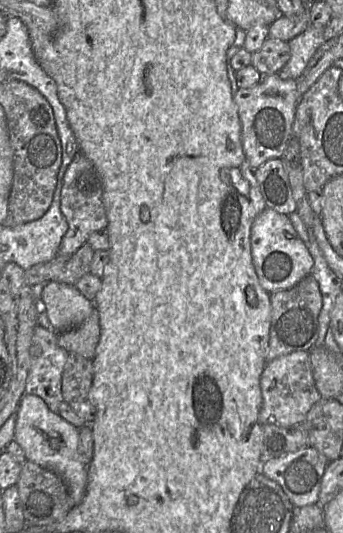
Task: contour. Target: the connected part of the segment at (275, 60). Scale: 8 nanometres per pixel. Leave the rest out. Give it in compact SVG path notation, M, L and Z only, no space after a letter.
M268 38L252 53L251 64L262 75L278 73L290 59L289 43Z

